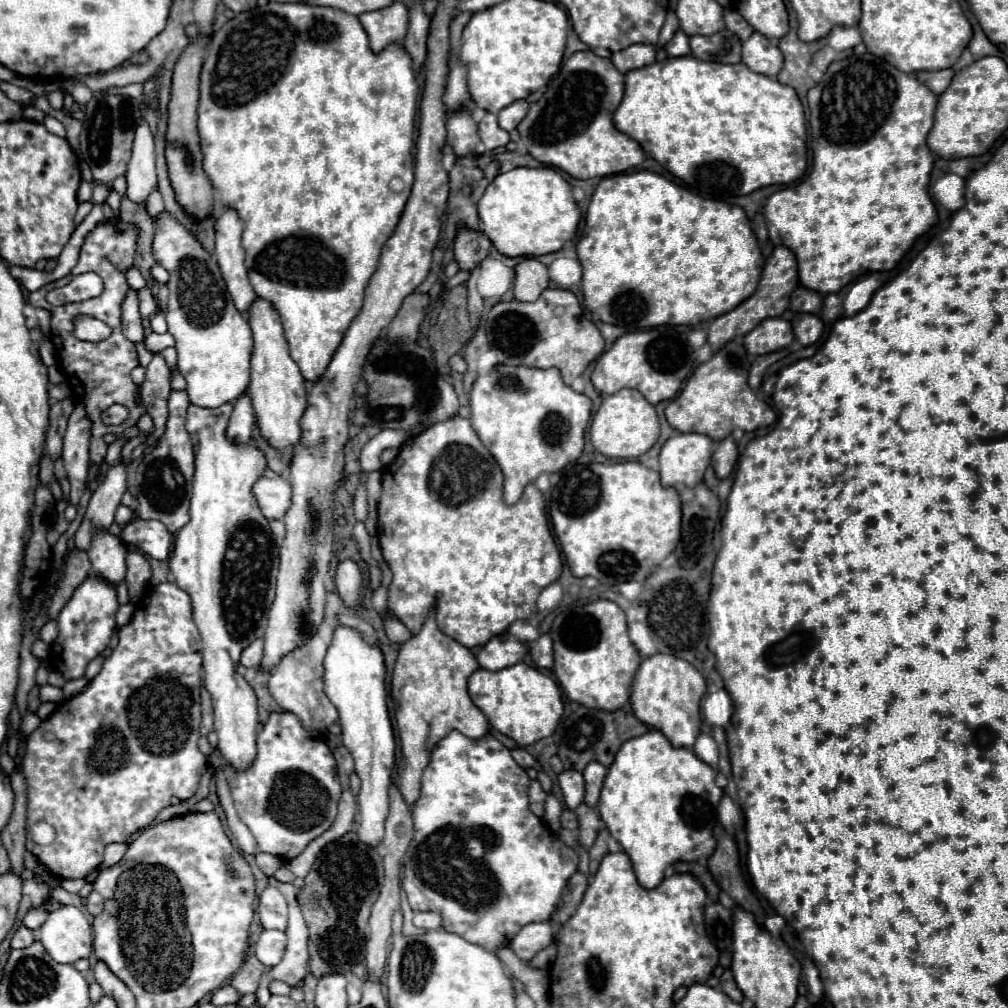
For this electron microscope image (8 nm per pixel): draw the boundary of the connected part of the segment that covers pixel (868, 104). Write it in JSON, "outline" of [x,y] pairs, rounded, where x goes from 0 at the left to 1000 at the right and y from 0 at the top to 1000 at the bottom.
{"outline":[[[857,53],[853,57],[839,57],[835,61],[827,61],[815,80],[812,84],[808,84],[808,88],[802,90],[802,104],[804,104],[804,132],[806,132],[806,150],[808,150],[808,162],[806,162],[806,170],[804,174],[794,180],[788,186],[780,186],[770,189],[758,203],[758,217],[762,223],[762,233],[764,239],[768,243],[778,243],[782,247],[788,249],[790,257],[792,257],[792,273],[796,283],[800,283],[802,287],[808,287],[815,293],[821,291],[831,291],[833,287],[837,287],[839,283],[855,277],[859,271],[867,271],[867,269],[883,269],[889,265],[889,261],[897,255],[897,251],[905,245],[905,241],[917,233],[931,215],[929,203],[925,201],[925,195],[921,191],[921,184],[923,184],[923,170],[925,170],[925,162],[927,156],[919,144],[919,136],[921,130],[925,128],[927,122],[927,110],[929,110],[929,102],[931,102],[931,94],[927,94],[915,80],[911,80],[907,74],[903,72],[895,72],[893,68],[889,68],[887,64],[879,63],[877,59],[865,55],[865,53]]]}

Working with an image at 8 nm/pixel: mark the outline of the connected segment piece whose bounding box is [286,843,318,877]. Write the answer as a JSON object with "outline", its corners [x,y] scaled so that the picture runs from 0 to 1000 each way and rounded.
{"outline":[[[308,836],[292,854],[286,854],[284,858],[286,858],[286,862],[288,862],[294,870],[304,870],[304,866],[308,864],[313,848],[315,848],[315,838],[310,838],[310,836]]]}

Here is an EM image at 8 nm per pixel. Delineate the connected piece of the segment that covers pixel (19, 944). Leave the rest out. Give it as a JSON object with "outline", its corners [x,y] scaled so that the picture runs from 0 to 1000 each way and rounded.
{"outline":[[[20,920],[20,922],[14,926],[10,938],[12,938],[12,941],[26,941],[26,939],[30,939],[34,934],[36,934],[36,932],[34,932],[34,924],[30,924],[30,922],[26,922],[26,920]]]}

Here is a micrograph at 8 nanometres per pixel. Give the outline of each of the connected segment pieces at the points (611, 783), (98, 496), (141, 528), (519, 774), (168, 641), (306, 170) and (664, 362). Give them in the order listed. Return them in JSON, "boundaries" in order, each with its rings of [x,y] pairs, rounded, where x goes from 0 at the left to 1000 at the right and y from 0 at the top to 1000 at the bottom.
{"boundaries":[[[[645,723],[639,729],[621,735],[611,747],[611,753],[599,773],[593,805],[607,830],[611,830],[623,846],[633,874],[637,874],[641,882],[649,882],[649,878],[657,874],[663,858],[671,854],[692,854],[694,850],[706,848],[710,840],[706,822],[710,818],[710,801],[716,787],[718,785],[710,779],[710,765],[702,757],[692,753],[683,741],[671,743],[655,725]]],[[[119,457],[117,461],[107,463],[103,477],[91,489],[83,517],[73,533],[73,539],[77,545],[85,547],[89,543],[89,533],[91,533],[93,523],[109,523],[111,521],[113,509],[121,497],[123,487],[125,487],[125,461]]],[[[133,515],[123,525],[119,535],[123,539],[135,541],[141,549],[149,551],[151,555],[165,555],[171,541],[171,531],[159,517],[143,517]]],[[[446,725],[435,735],[419,769],[417,791],[407,801],[411,828],[401,850],[399,882],[409,904],[437,906],[438,920],[444,926],[452,926],[482,941],[504,938],[520,918],[546,912],[562,874],[573,862],[573,848],[546,828],[538,813],[526,807],[524,779],[522,765],[486,727],[478,733],[466,733],[454,725]]],[[[159,578],[151,584],[147,584],[145,594],[135,598],[135,606],[133,606],[131,616],[117,626],[117,640],[113,642],[111,650],[103,654],[99,668],[87,678],[87,682],[79,689],[73,689],[73,691],[58,697],[54,707],[48,713],[44,713],[40,717],[40,721],[28,731],[26,749],[22,755],[22,765],[24,765],[26,775],[28,775],[28,818],[26,820],[28,820],[31,829],[26,834],[26,842],[56,872],[85,870],[89,864],[93,864],[101,856],[101,844],[107,836],[123,836],[131,826],[147,820],[157,811],[157,807],[169,799],[171,791],[185,795],[194,787],[198,771],[206,763],[204,751],[196,743],[196,733],[198,733],[198,666],[200,666],[200,650],[198,648],[200,648],[200,636],[198,636],[198,628],[190,616],[188,590],[181,584],[177,584],[177,580],[173,580],[173,578]]],[[[266,3],[262,7],[256,7],[252,11],[242,11],[242,13],[236,13],[232,19],[228,19],[208,41],[206,45],[206,57],[202,61],[202,66],[200,66],[200,76],[198,76],[198,99],[196,106],[196,131],[198,138],[200,138],[200,150],[204,152],[202,154],[202,164],[204,164],[204,174],[208,176],[210,184],[216,188],[218,195],[220,195],[220,201],[222,203],[232,203],[232,207],[236,207],[240,219],[242,219],[242,249],[244,249],[244,265],[246,265],[246,275],[248,275],[248,281],[254,289],[256,295],[260,297],[266,297],[272,301],[274,309],[278,311],[278,316],[280,316],[280,324],[282,324],[282,332],[284,332],[284,338],[288,342],[288,354],[294,358],[294,362],[298,364],[300,368],[300,374],[306,376],[306,378],[313,378],[321,368],[323,368],[323,362],[327,360],[327,354],[331,352],[331,346],[335,346],[339,334],[341,334],[341,328],[345,326],[347,318],[351,316],[351,311],[355,311],[355,307],[359,305],[359,291],[361,291],[361,285],[365,283],[373,263],[375,263],[375,255],[377,255],[377,249],[379,249],[379,243],[383,241],[383,237],[387,235],[387,231],[391,229],[391,223],[395,221],[395,215],[405,199],[405,193],[407,193],[407,182],[401,184],[399,189],[389,189],[387,188],[387,180],[391,176],[397,174],[399,170],[399,164],[401,160],[407,156],[407,148],[409,148],[409,132],[411,132],[411,114],[413,114],[413,96],[415,96],[415,82],[413,82],[413,72],[411,72],[411,66],[409,66],[409,57],[403,53],[403,49],[399,45],[385,45],[383,49],[379,49],[377,53],[371,53],[365,45],[365,35],[359,27],[359,23],[355,21],[353,15],[345,15],[337,9],[329,9],[329,7],[312,7],[312,5],[304,5],[304,3]]],[[[649,324],[613,334],[589,362],[587,382],[591,388],[597,392],[607,392],[619,384],[633,386],[647,402],[667,396],[675,388],[677,378],[683,374],[685,366],[688,366],[688,354],[685,354],[675,328],[671,326],[675,324]]]]}

